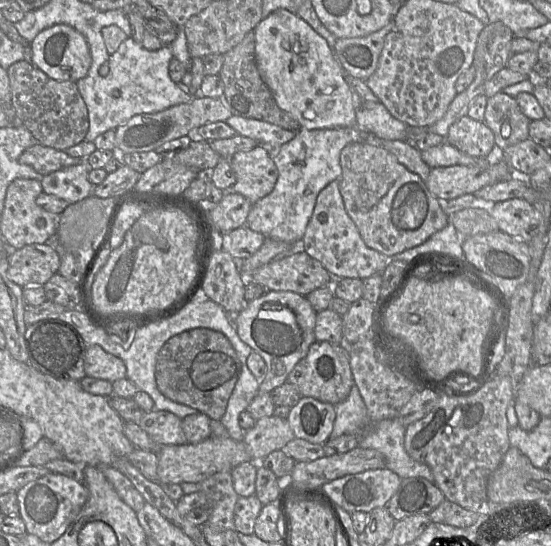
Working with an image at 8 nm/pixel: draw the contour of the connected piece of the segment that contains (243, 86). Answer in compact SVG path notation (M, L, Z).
M255 29L249 31L244 39L223 57L224 63L218 75L224 84L223 100L233 115L269 122L291 131L301 128L295 118L278 107L272 92L260 76L255 58Z

